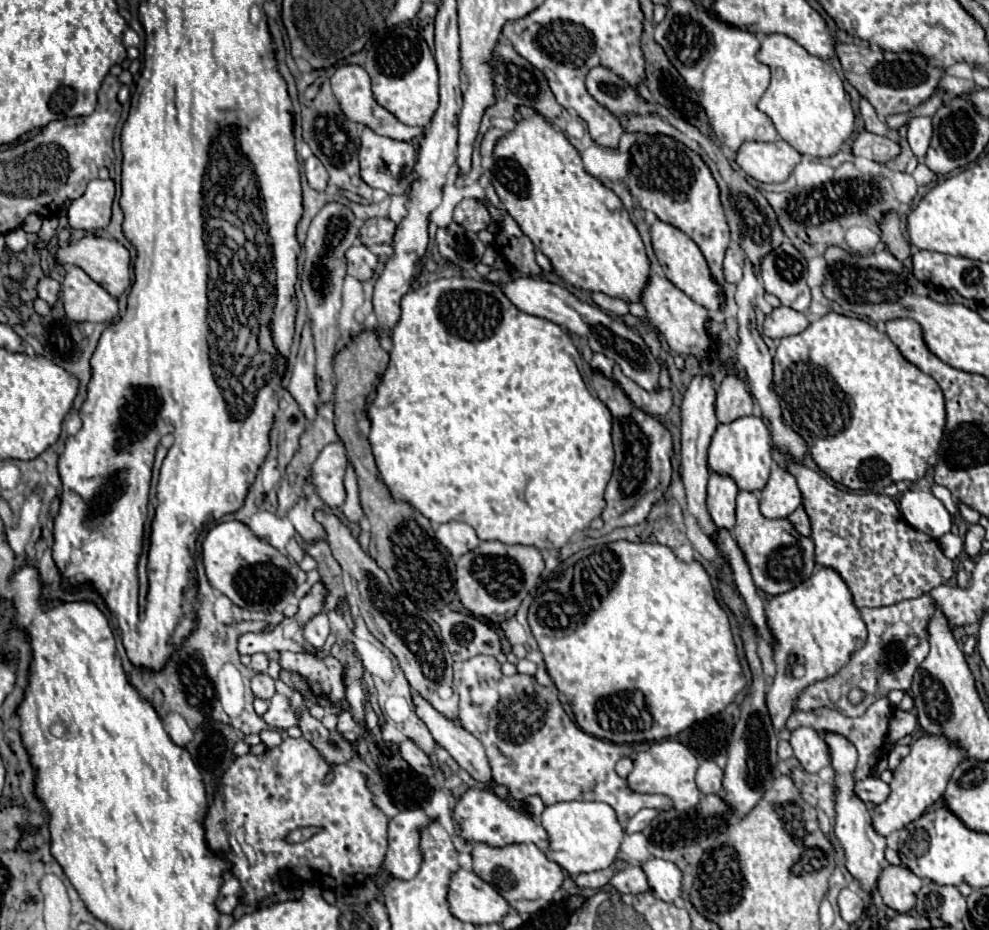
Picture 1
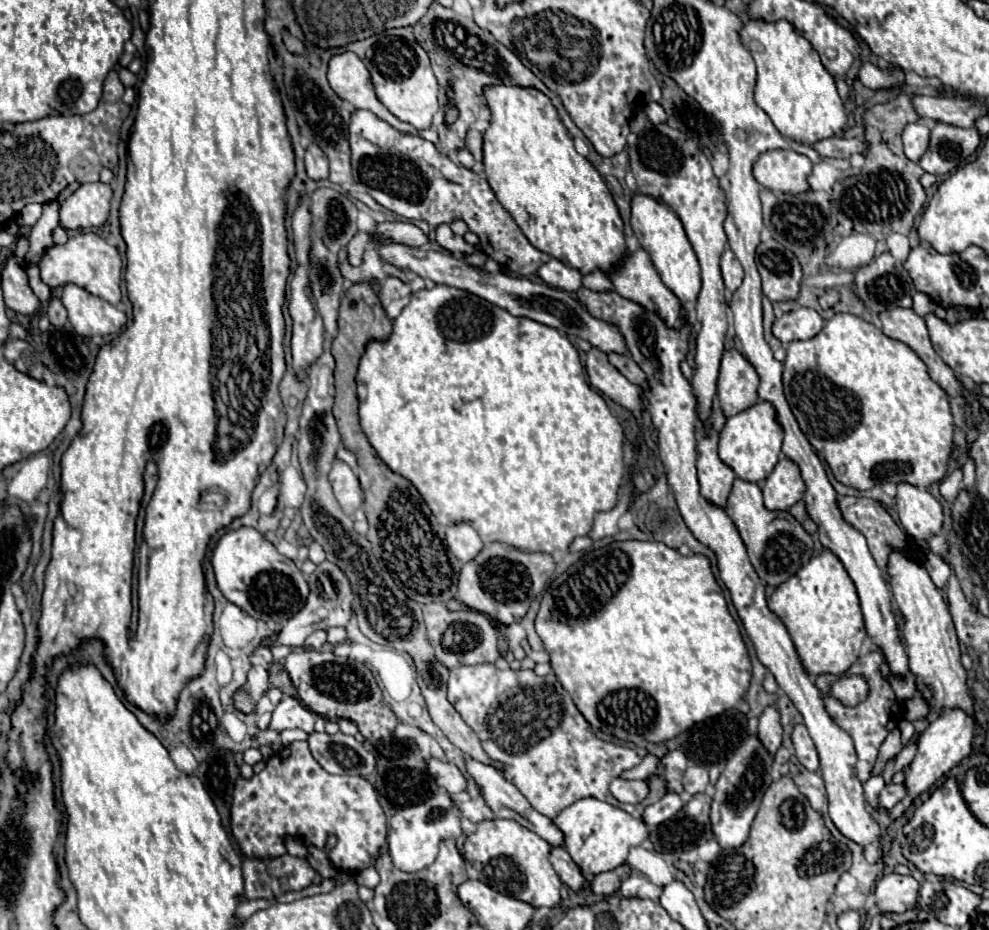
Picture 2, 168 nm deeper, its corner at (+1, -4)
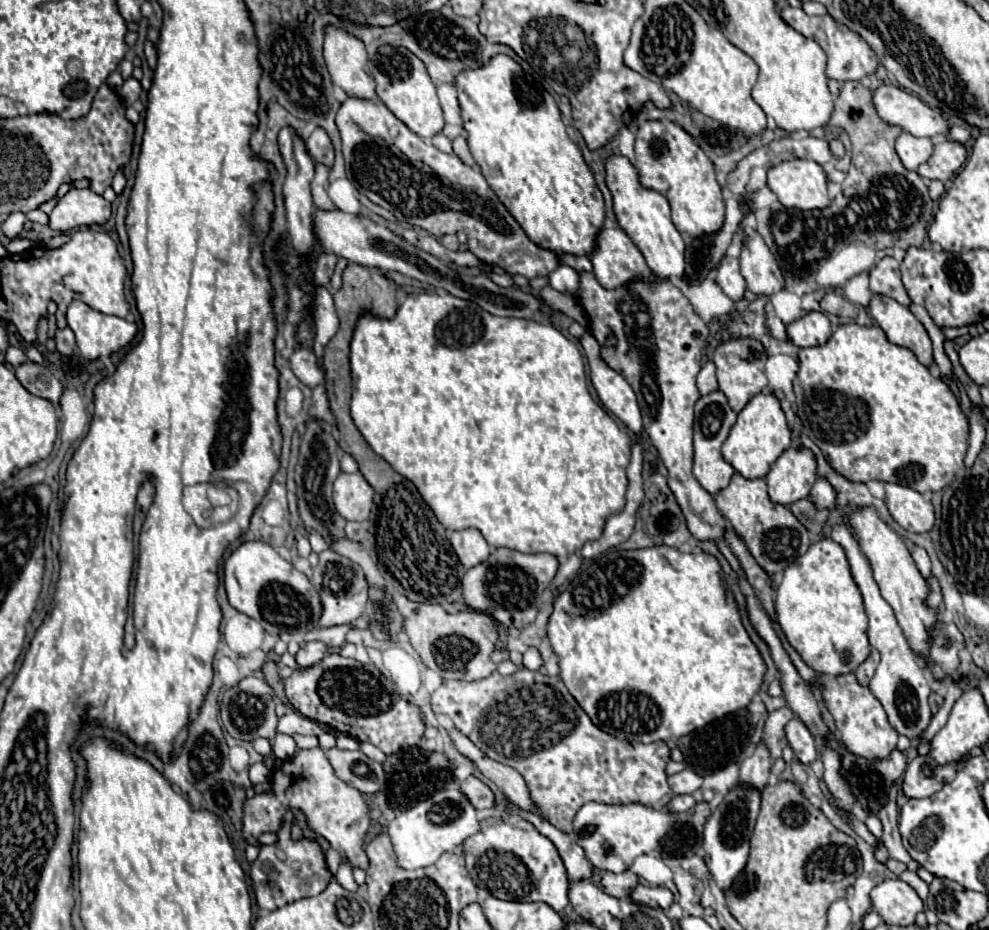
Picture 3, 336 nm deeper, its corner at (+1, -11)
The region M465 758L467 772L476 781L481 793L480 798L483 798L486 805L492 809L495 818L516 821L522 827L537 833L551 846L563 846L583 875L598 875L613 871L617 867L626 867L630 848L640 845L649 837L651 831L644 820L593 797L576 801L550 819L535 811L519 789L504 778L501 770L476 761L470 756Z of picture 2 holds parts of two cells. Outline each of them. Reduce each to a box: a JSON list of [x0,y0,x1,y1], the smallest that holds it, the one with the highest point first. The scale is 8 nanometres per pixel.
[[465,756,563,846],[551,797,651,875]]

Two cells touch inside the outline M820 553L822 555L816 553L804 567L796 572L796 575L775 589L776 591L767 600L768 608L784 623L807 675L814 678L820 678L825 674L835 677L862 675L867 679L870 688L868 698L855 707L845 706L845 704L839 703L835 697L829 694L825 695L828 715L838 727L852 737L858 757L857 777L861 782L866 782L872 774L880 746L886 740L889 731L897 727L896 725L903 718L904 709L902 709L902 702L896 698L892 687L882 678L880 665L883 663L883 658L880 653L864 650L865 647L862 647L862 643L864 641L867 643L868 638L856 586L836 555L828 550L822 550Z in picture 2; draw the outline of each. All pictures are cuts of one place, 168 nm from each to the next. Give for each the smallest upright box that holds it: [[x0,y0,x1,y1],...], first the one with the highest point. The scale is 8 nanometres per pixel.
[[767,550,868,678],[825,650,904,782]]

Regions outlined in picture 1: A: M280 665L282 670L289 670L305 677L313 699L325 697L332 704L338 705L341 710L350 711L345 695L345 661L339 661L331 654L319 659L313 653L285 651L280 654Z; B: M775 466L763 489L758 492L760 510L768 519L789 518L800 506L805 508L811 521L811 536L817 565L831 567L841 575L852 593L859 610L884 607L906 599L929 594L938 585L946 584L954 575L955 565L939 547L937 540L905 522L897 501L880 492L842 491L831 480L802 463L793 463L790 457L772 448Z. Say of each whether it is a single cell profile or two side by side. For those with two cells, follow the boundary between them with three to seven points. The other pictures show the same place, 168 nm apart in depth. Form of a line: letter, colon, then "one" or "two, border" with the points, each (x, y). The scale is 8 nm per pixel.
A: one
B: two, border (775, 465), (785, 467), (795, 477), (802, 496), (802, 505)

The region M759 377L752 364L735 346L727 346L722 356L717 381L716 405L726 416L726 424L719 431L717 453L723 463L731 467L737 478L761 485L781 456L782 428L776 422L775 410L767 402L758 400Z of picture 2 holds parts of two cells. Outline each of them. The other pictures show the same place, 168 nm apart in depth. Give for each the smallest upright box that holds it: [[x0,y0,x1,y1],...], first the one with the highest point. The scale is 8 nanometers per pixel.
[[716,346,759,417],[717,402,782,485]]

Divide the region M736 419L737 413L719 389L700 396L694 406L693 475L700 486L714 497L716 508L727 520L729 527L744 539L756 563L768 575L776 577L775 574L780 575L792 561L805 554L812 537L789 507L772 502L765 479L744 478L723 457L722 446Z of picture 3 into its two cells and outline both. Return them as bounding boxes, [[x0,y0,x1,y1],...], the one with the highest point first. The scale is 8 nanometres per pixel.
[[693,389,737,497],[714,472,812,577]]

